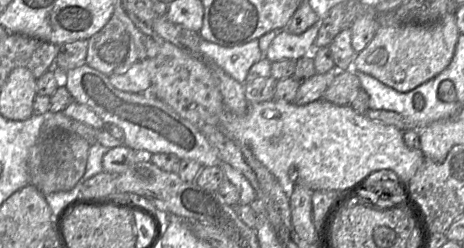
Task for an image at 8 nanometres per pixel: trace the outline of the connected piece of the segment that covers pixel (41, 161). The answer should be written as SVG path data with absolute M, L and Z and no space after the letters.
M70 131L41 134L29 152L30 184L44 195L72 190L85 174L90 147L88 141Z

